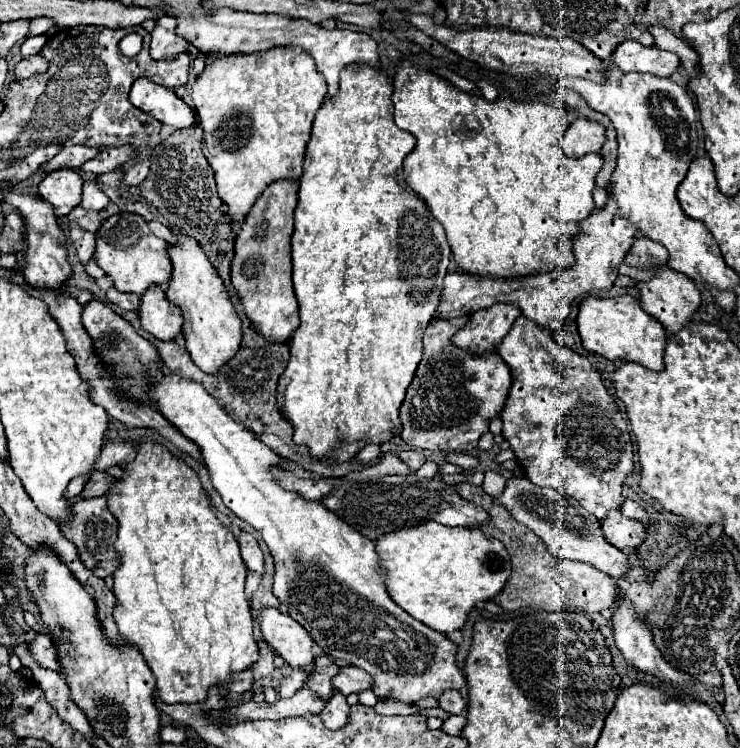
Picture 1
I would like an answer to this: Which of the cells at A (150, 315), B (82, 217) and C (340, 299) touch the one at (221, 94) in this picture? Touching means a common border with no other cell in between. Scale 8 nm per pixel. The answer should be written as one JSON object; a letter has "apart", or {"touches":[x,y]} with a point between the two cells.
{"A":"apart","B":"apart","C":{"touches":[309,137]}}

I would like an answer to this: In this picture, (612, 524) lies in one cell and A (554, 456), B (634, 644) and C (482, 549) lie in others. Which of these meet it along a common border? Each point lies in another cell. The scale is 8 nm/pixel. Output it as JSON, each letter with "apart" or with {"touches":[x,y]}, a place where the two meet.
{"A":{"touches":[608,512]},"B":"apart","C":"apart"}

